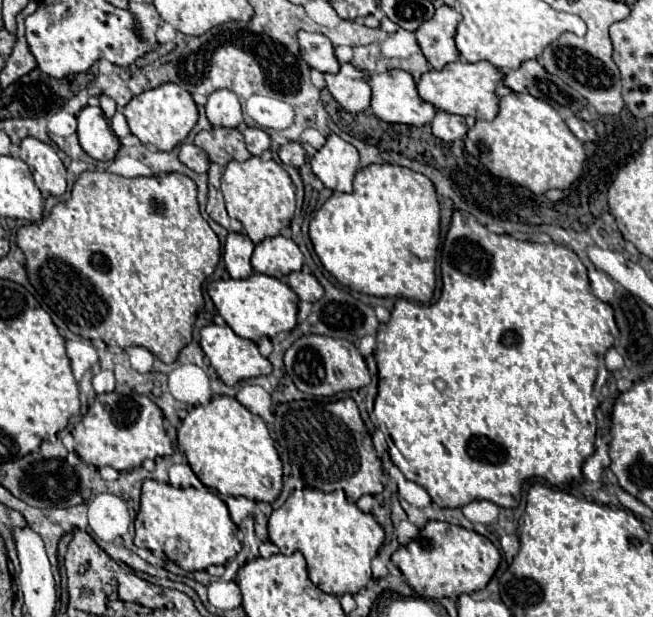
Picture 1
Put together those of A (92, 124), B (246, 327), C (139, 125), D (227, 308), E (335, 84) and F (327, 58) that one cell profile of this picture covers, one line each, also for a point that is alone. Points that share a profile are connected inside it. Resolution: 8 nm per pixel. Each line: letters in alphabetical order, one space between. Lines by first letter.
A
B D
C
E
F

